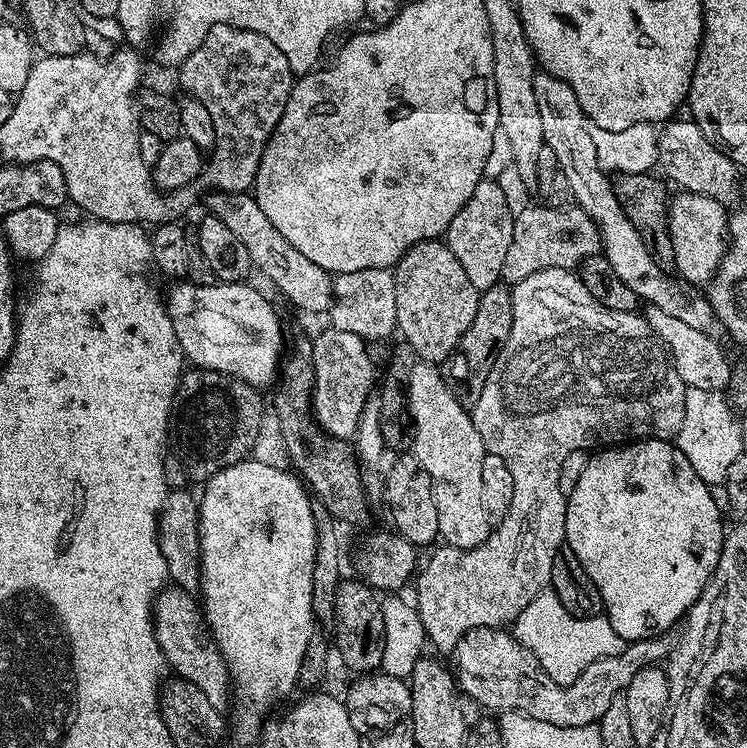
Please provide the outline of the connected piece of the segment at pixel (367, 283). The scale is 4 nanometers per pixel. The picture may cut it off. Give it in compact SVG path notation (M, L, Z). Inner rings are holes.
M387 268L341 272L332 282L331 327L356 334L366 342L384 340L396 327L396 277Z

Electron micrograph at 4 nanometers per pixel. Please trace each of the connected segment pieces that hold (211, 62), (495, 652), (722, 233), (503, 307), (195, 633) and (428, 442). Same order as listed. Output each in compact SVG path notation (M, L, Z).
M219 24L179 65L178 72L185 93L206 106L214 125L216 147L201 171L201 185L217 192L248 192L255 185L266 142L292 93L294 74L285 54L254 30Z
M471 628L456 644L454 680L469 701L472 699L484 708L493 708L496 714L515 710L554 726L591 728L602 718L602 714L606 714L606 706L610 706L610 702L618 699L630 686L630 678L634 678L638 670L653 667L673 651L674 640L670 637L665 634L629 643L622 654L604 656L598 662L590 662L590 666L578 674L573 684L561 686L545 674L536 655L525 644L519 644L509 631Z
M680 190L671 197L668 206L670 242L674 250L676 272L683 280L704 286L716 277L716 272L724 260L724 253L730 247L729 219L729 209L709 196Z
M501 282L490 286L480 293L478 314L474 314L474 322L470 322L470 330L462 334L460 346L446 361L446 376L453 385L461 384L465 388L462 400L471 406L478 402L478 394L482 394L482 386L506 342L510 342L510 326L514 326L514 306L512 290L507 283Z
M165 586L152 603L152 633L158 638L165 665L171 671L173 668L176 671L173 673L179 679L194 682L194 686L198 686L198 690L210 698L213 706L221 710L227 709L228 696L230 700L228 663L206 635L206 626L193 593L175 586Z
M416 363L408 383L408 414L412 431L410 452L418 458L422 470L430 474L434 507L438 510L439 539L454 548L473 548L486 542L494 527L493 517L488 515L482 495L485 450L471 411L451 390L445 373L437 365Z

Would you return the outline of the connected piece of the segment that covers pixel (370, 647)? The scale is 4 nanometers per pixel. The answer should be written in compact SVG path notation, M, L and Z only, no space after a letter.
M355 578L355 580L341 579L338 594L334 598L334 618L336 619L334 648L335 651L336 648L340 651L341 662L352 671L352 674L367 674L377 671L382 662L382 650L386 647L386 626L382 622L381 597L377 595L371 585L360 578Z

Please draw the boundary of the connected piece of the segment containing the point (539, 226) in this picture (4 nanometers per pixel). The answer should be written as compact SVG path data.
M578 207L524 208L515 213L514 238L510 238L510 251L506 254L503 279L515 282L530 278L540 270L551 268L579 269L584 260L602 252L600 231L596 223Z

